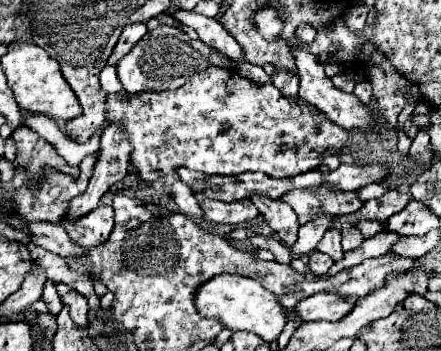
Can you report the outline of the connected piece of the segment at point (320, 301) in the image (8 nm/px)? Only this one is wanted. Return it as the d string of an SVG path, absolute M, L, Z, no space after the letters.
M315 293L297 303L303 321L341 321L353 305L335 293Z

